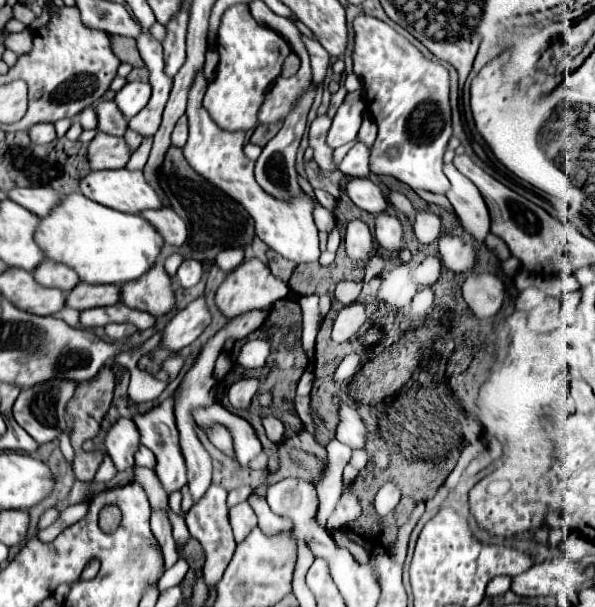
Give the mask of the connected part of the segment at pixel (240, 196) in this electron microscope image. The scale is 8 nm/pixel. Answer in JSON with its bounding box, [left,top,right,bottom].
[184,73,320,265]

